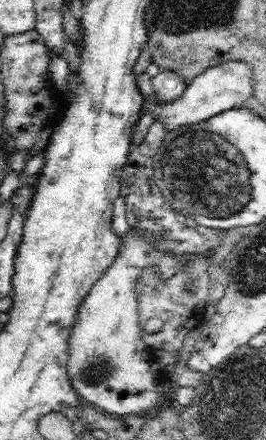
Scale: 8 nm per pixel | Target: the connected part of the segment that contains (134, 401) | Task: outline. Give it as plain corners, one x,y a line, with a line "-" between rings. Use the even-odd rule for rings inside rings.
130,229
123,236
122,244
116,258
106,269
102,278
96,281
90,293
80,304
74,327
69,335
69,362
67,365
68,378
79,398
92,403
100,411
110,414
137,414
148,412
152,406
160,402
160,392
155,374
150,369
150,353
142,339
139,330
139,313
137,310
136,283
144,267
155,267
162,279
169,279
178,270
186,266
191,254
174,253
172,251
156,250
156,247
144,237
142,229

